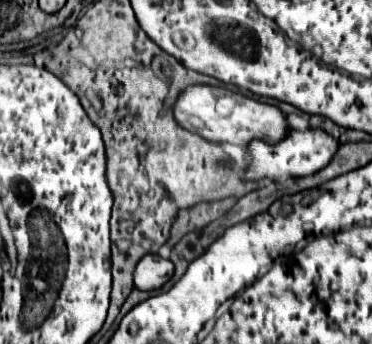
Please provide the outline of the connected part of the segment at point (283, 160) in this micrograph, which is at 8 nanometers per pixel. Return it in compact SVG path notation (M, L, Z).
M315 128L315 130L307 130L307 132L301 132L301 130L291 130L287 138L283 138L281 142L277 144L265 144L261 140L253 140L249 146L247 146L247 152L251 154L253 162L251 166L245 170L243 174L243 180L251 180L251 182L259 182L261 178L267 178L267 180L283 180L287 176L295 176L295 178L301 178L301 176L309 176L309 174L315 174L319 172L321 168L325 168L329 164L329 160L333 158L333 154L337 152L339 148L339 142L335 142L327 132Z

